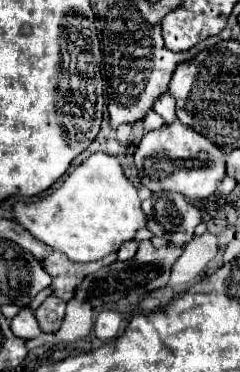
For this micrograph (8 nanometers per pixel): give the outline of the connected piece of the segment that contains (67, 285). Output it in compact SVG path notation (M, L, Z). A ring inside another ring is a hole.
M51 250L47 254L47 258L41 262L43 268L51 274L53 278L53 284L51 284L51 290L53 290L53 296L61 298L61 300L71 300L73 296L73 290L75 286L87 276L87 274L93 274L97 272L99 268L111 264L117 260L117 252L115 254L109 254L107 258L101 258L101 260L95 260L95 262L87 262L87 264L77 264L77 262L69 262L65 254L61 252L55 252Z

